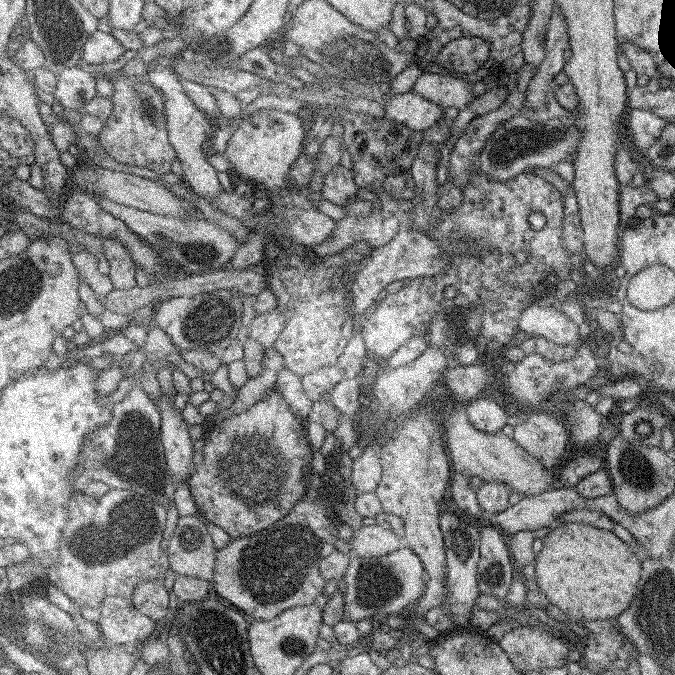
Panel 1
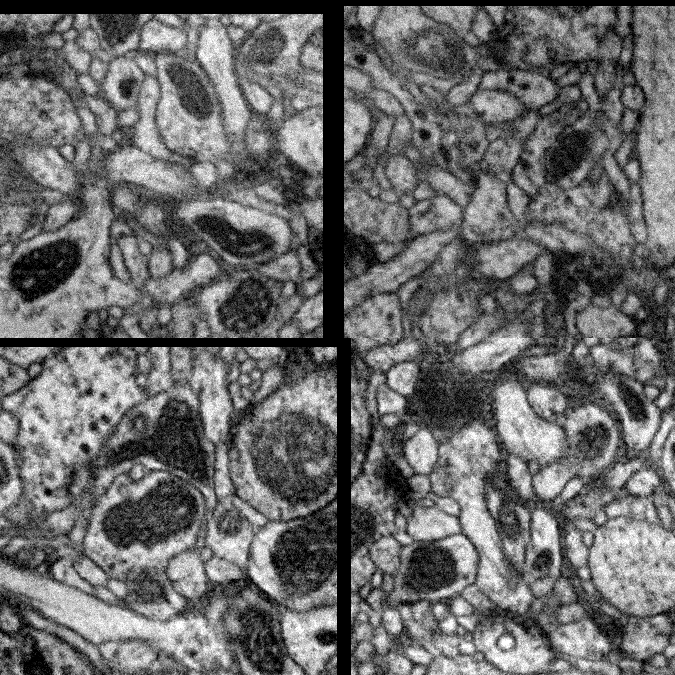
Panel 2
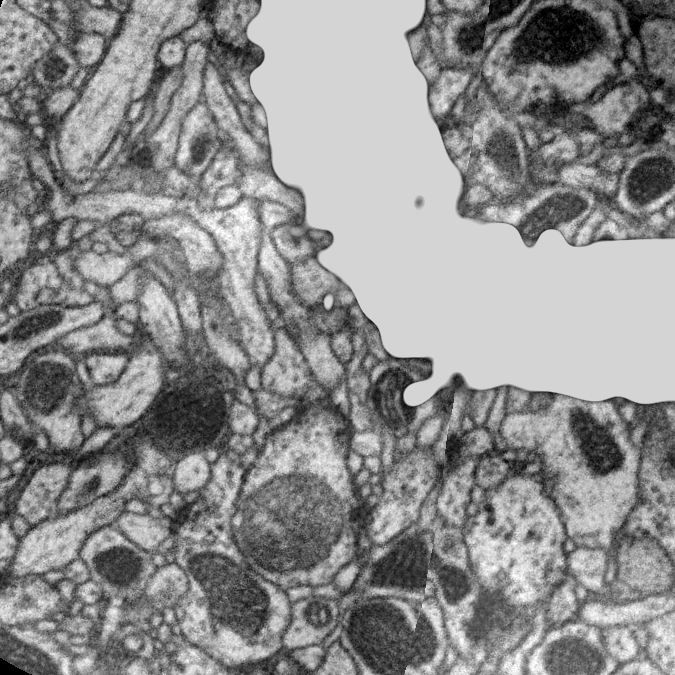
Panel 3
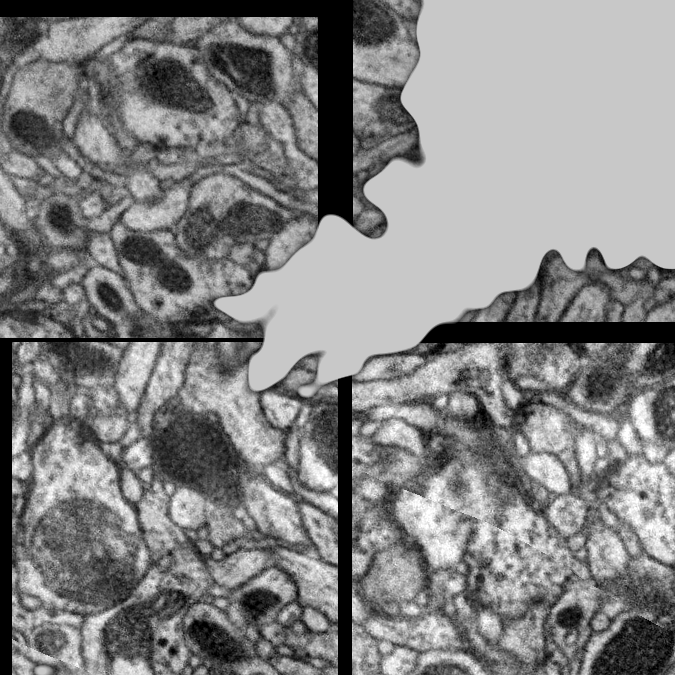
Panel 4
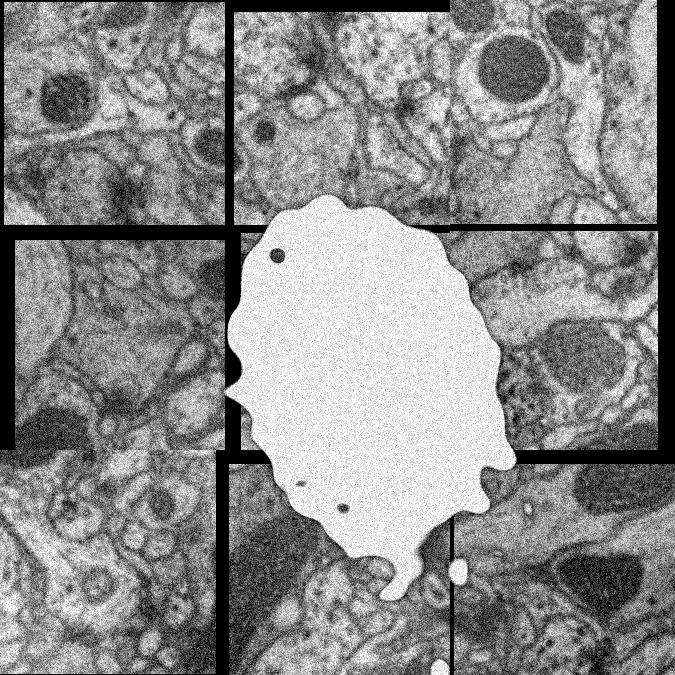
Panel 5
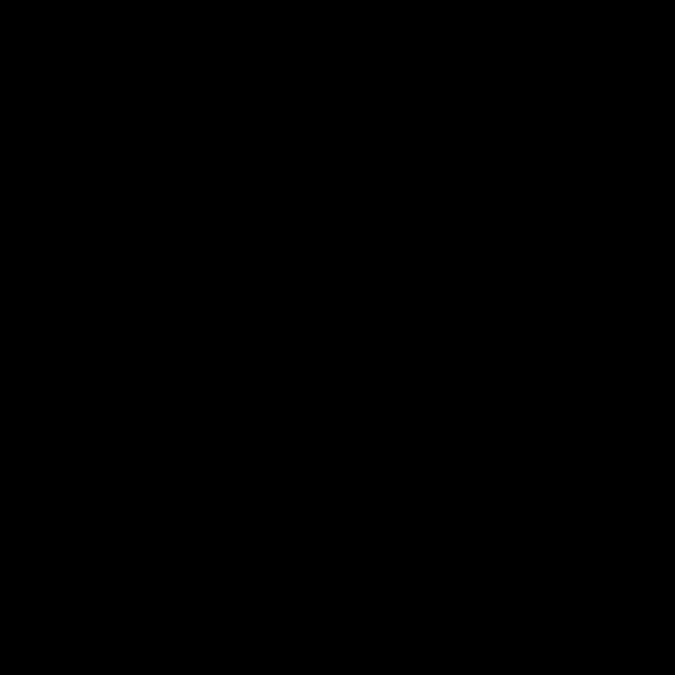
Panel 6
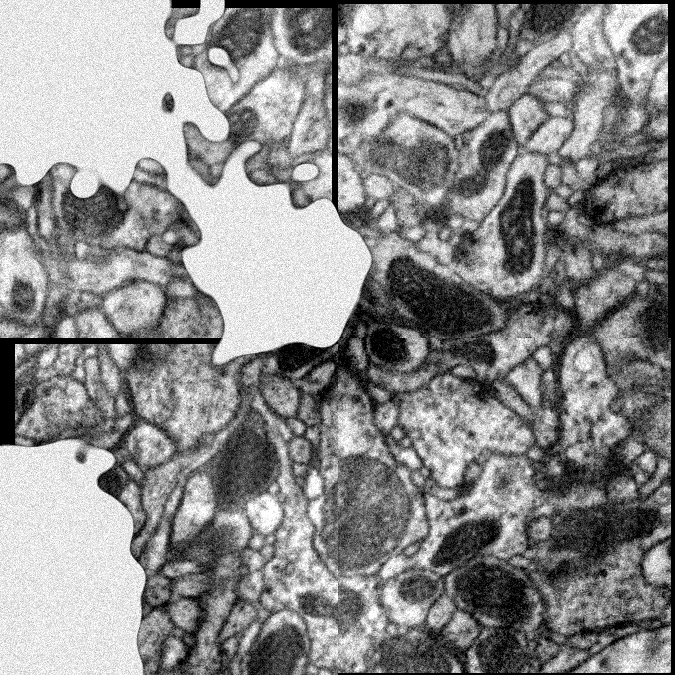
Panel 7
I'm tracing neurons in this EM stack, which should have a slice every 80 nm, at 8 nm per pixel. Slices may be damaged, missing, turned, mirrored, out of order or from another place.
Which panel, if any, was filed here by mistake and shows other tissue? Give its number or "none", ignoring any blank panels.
5

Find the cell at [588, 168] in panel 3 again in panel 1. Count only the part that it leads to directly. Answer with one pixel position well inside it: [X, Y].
[100, 47]

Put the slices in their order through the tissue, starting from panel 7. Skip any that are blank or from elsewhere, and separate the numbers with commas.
7, 4, 3, 2, 1

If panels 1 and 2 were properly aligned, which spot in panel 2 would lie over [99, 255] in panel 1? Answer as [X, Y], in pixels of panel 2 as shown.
[138, 239]

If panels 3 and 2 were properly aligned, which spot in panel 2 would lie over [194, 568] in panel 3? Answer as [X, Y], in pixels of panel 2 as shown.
[373, 533]

